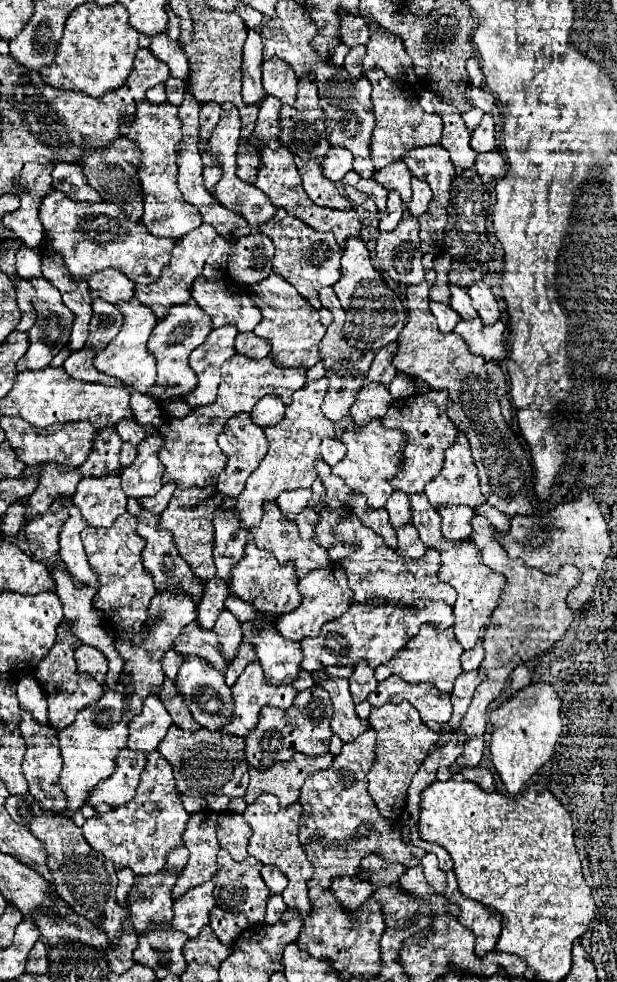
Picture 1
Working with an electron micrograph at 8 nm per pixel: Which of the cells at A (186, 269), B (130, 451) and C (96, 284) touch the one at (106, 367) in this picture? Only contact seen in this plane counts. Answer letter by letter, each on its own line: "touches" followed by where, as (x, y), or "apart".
A: touches (146, 307)
B: apart
C: touches (124, 300)

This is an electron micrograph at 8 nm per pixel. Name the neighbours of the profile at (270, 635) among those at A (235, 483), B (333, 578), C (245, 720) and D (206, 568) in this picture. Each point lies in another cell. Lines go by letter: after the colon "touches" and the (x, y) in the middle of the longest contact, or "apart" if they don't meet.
A: apart
B: touches (283, 635)
C: touches (265, 677)
D: apart

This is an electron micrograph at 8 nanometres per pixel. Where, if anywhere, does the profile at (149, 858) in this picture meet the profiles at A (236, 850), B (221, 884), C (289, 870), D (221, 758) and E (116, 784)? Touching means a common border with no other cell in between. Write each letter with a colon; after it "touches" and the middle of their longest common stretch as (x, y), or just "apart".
A: apart
B: apart
C: apart
D: touches (171, 768)
E: touches (137, 785)

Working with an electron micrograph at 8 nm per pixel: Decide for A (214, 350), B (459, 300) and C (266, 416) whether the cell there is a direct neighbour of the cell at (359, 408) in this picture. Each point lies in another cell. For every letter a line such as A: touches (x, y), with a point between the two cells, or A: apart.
A: apart
B: apart
C: apart

